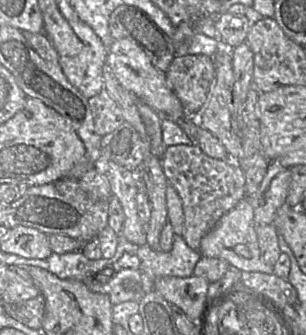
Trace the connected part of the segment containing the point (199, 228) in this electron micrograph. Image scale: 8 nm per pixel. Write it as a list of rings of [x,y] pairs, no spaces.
[[[193,144],[167,147],[161,164],[169,185],[178,192],[183,203],[185,222],[182,238],[191,249],[199,250],[204,235],[245,198],[243,170],[236,160],[209,157]]]

